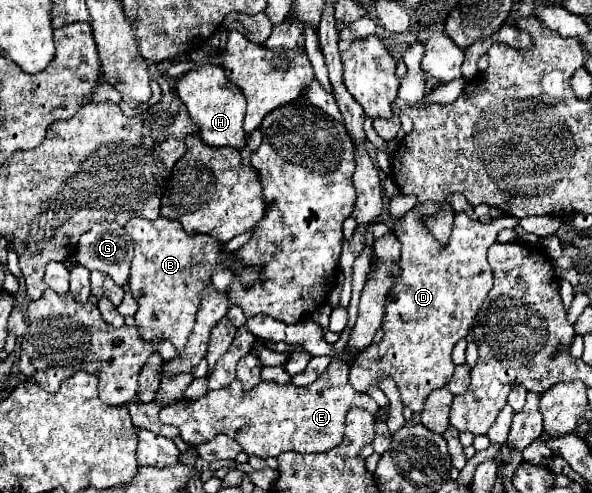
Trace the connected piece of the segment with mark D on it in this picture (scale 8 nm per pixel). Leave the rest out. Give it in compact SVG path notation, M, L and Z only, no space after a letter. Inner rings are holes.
M434 203L416 205L394 225L402 243L402 273L386 299L386 315L382 321L384 337L378 345L382 355L376 355L376 345L370 345L350 367L350 383L360 393L370 385L376 385L380 375L392 375L402 403L414 413L422 411L430 391L446 387L450 375L454 375L456 365L450 357L452 347L456 341L466 337L468 329L472 329L474 315L492 289L492 271L486 261L486 251L496 241L498 231L516 227L518 223L518 219L504 215L494 219L490 225L484 225L464 213L456 213L450 241L440 245L420 221L420 217L436 211L438 207Z

